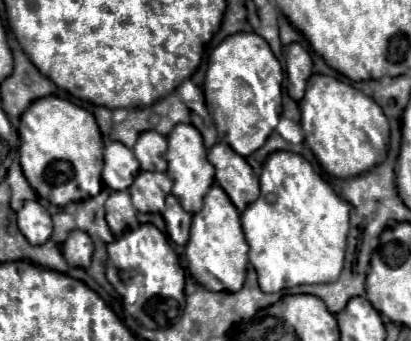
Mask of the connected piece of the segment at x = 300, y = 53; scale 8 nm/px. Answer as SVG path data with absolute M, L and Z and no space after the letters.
M291 44L287 46L285 66L287 66L287 82L289 82L287 92L293 100L299 102L305 94L307 78L311 76L311 66L313 66L311 56L301 44Z

